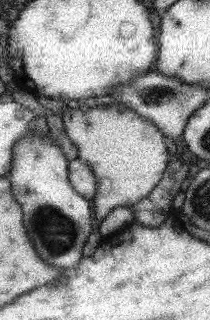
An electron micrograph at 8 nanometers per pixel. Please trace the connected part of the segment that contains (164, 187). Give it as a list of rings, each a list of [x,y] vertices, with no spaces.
[[[171,156],[165,175],[157,187],[145,199],[130,207],[134,222],[148,228],[158,228],[172,212],[172,200],[188,176],[188,166],[178,160],[178,156]]]

